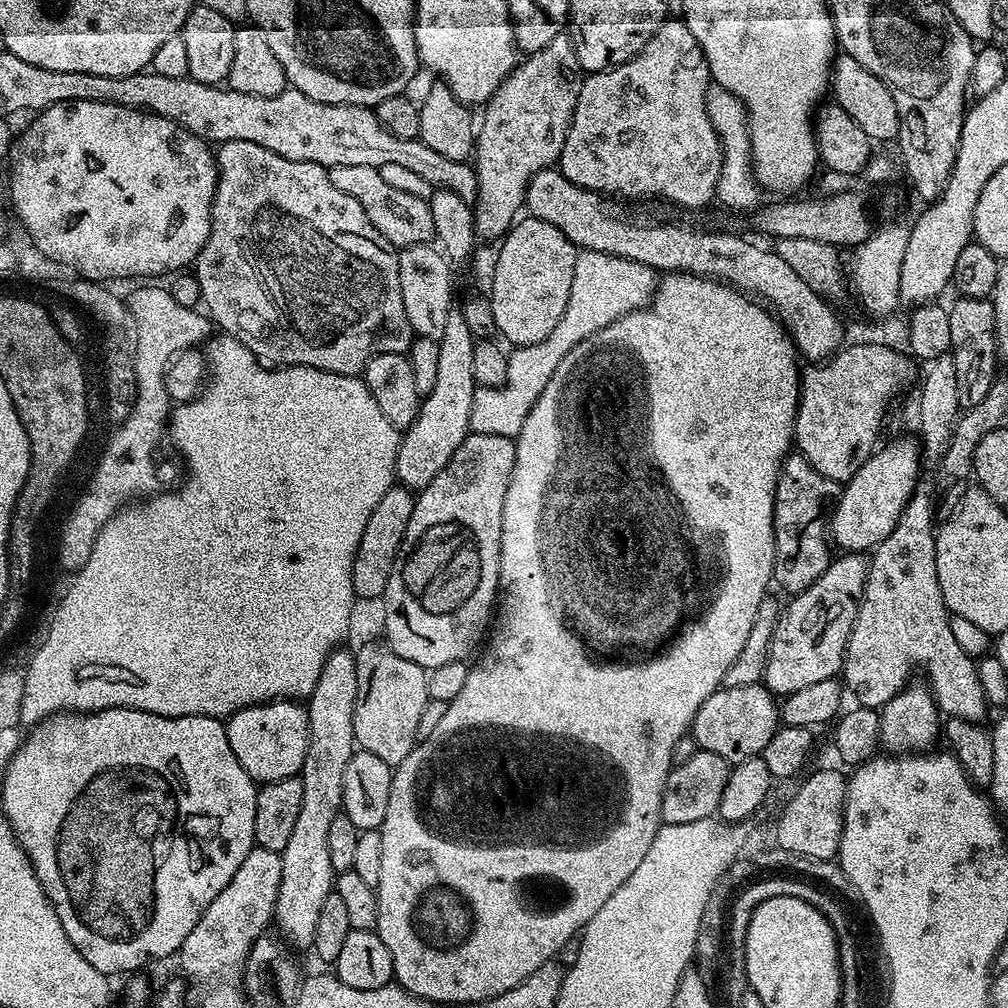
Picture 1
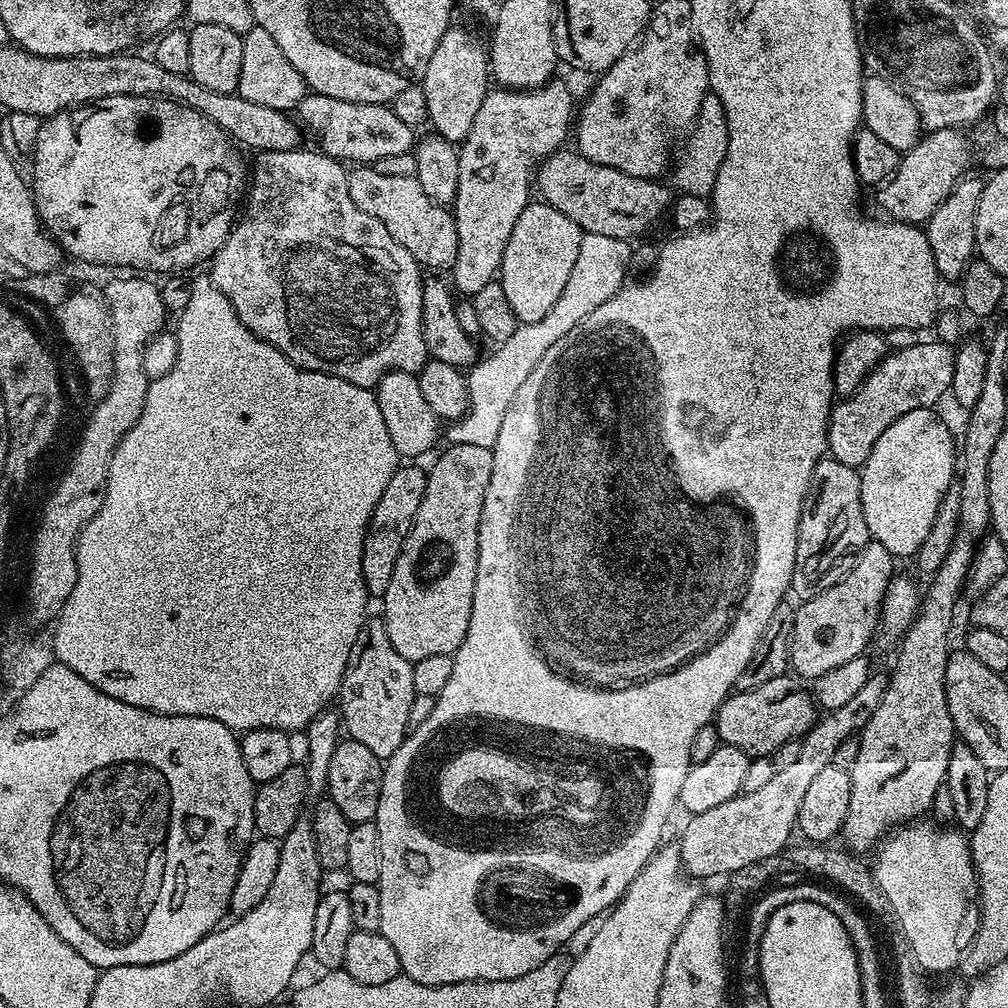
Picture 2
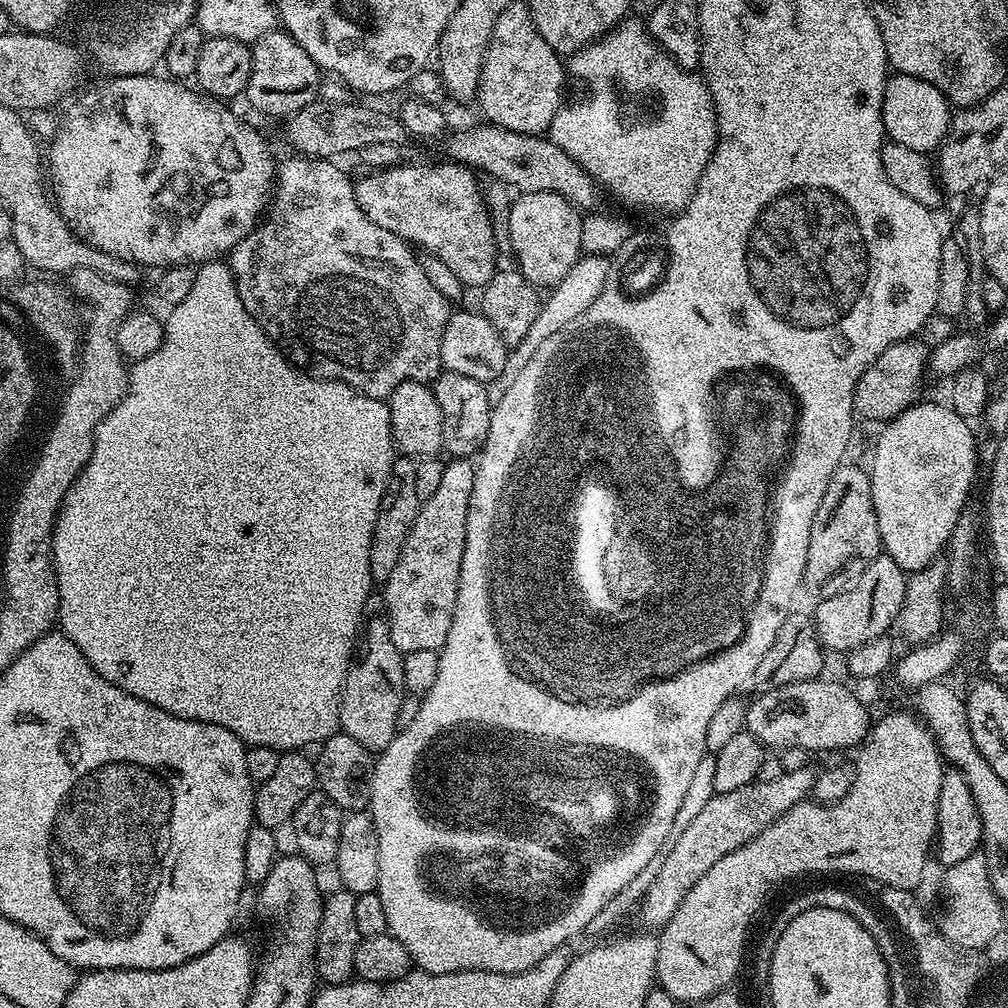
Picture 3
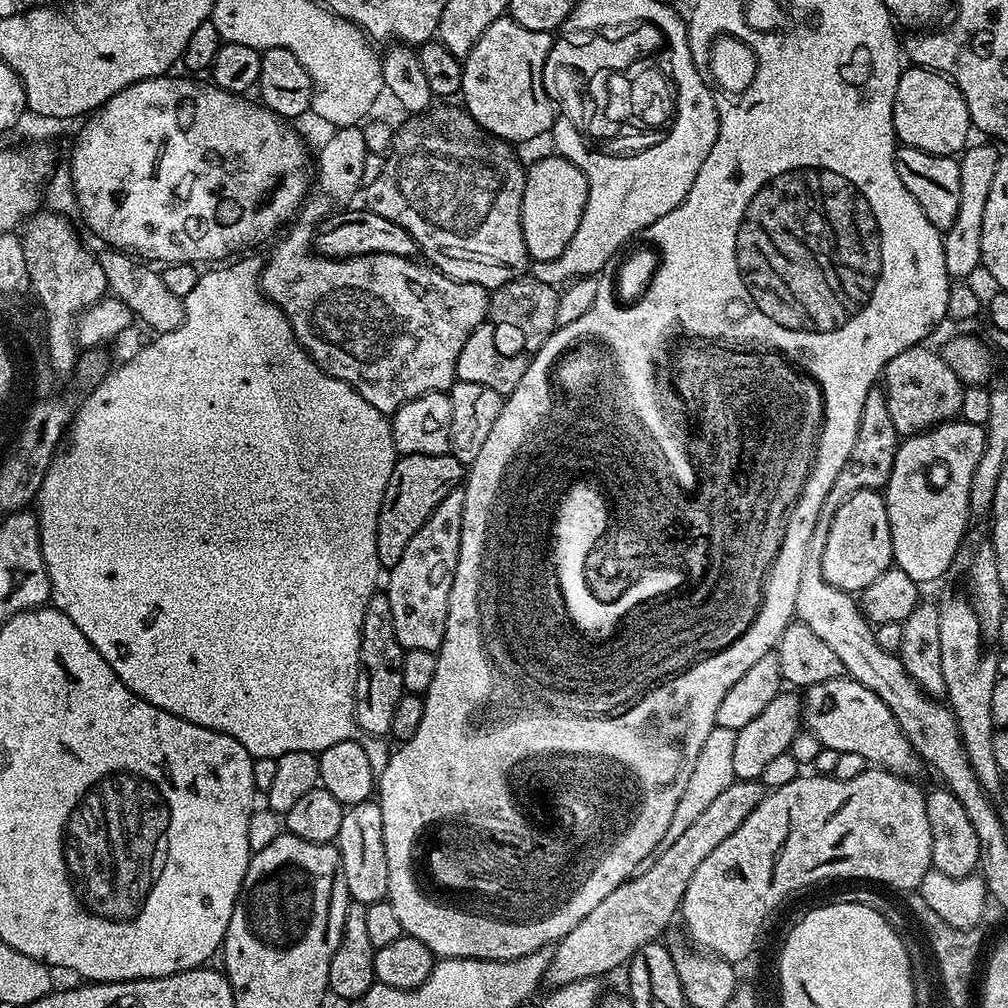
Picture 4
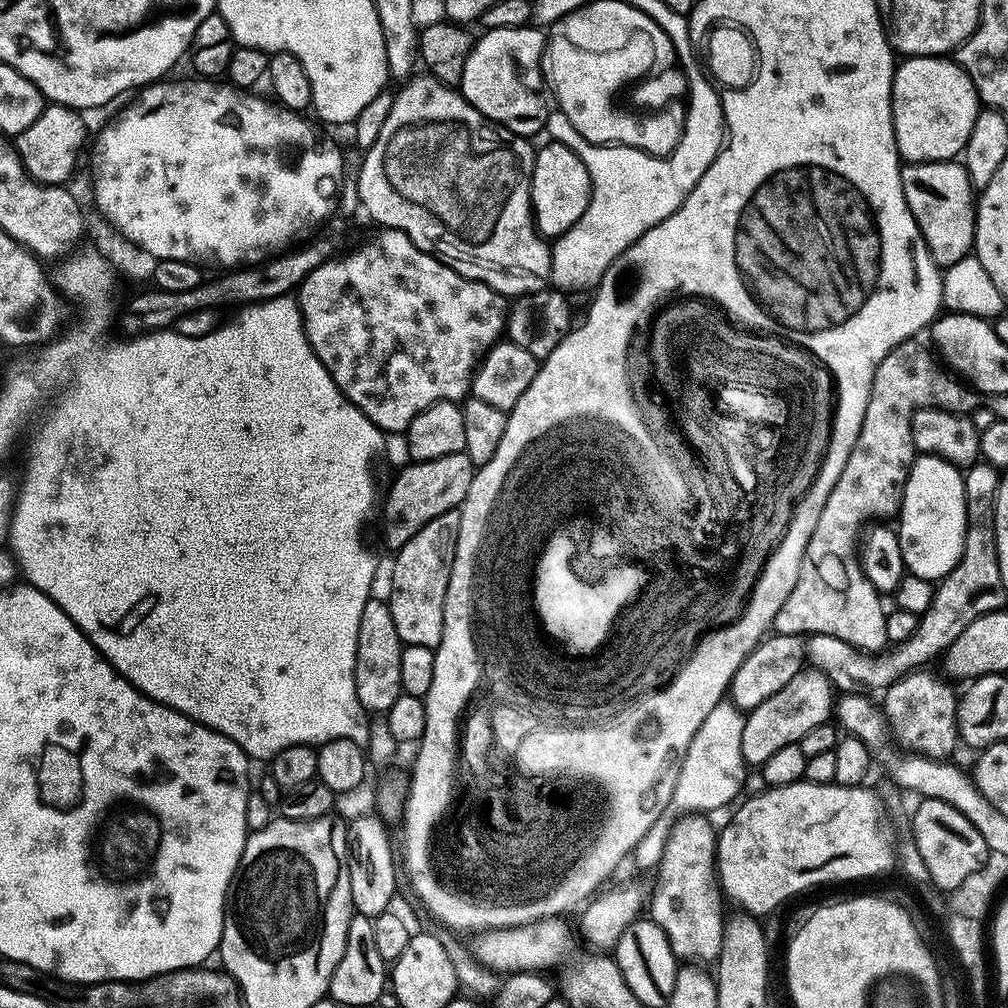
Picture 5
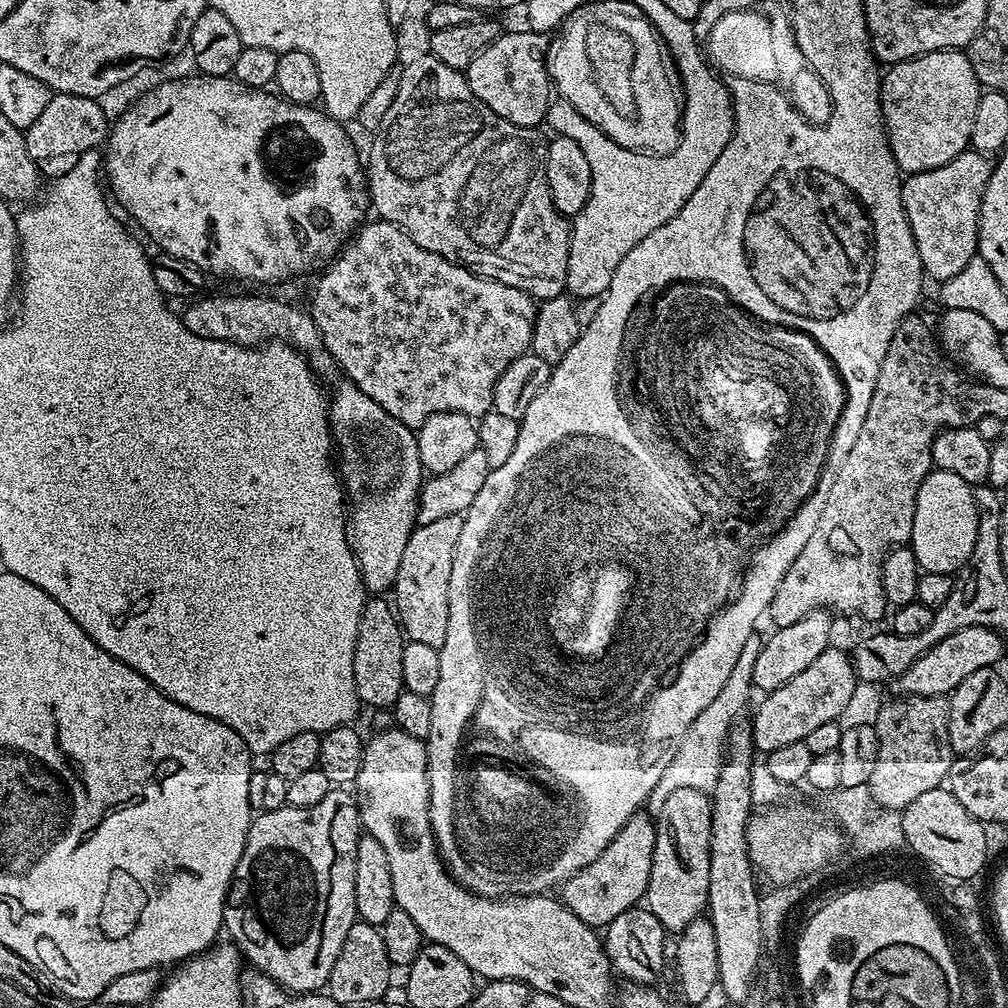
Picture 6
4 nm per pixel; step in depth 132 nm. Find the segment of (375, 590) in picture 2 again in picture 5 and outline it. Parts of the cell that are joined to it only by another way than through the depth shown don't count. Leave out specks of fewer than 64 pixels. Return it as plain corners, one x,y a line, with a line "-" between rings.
465,451
446,454
442,458
433,460
408,462
408,465
397,474
396,481
389,486
388,497
385,500
383,497
382,500
382,508
384,504
384,544
389,548
389,553
399,552
402,546
406,546
406,542
410,542
410,538
414,534
418,534
418,530
422,530
422,526
426,522
438,518
438,514
446,514
459,509
470,490
473,475
474,465

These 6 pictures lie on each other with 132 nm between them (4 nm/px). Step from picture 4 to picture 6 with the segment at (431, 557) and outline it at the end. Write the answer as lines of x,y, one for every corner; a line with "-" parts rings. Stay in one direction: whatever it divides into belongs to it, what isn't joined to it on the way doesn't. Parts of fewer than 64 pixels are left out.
458,515
420,524
412,529
406,550
402,550
402,562
398,562
394,585
394,611
408,640
438,649
446,642
446,622
450,622
450,570
454,566
456,543
458,534
462,534
463,521
463,515

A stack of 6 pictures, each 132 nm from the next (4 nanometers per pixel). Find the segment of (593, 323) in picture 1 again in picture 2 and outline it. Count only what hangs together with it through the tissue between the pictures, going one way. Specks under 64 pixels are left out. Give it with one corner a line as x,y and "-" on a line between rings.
587,234
586,250
578,254
578,262
574,262
574,270
570,270
570,279
566,282
566,290
558,298
558,302
550,310
546,318
533,324
520,324
506,342
495,345
488,357
477,359
467,369
468,378
468,414
455,421
455,443
462,446
486,446
492,448
498,442
498,428
502,426
502,418
506,418
506,410
510,402
514,402
514,394
526,382
530,370
542,362
542,354
568,333
590,310
598,310
602,302
606,302
625,283
626,266
632,254
631,243
626,240
607,237
604,234

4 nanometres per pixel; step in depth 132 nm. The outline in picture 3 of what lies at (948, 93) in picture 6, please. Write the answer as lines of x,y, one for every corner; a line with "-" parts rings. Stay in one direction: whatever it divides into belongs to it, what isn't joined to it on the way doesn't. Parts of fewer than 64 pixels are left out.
892,74
884,84
882,118
887,139
893,144
901,144
915,152
935,153
944,143
953,115
947,96
922,78

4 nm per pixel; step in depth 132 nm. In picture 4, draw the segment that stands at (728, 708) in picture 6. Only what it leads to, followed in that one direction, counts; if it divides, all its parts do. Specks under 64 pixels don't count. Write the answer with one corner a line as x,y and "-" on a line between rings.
725,727
712,728
710,735
706,738
706,743
702,746
702,751
698,754
698,762
694,764
694,772
690,774
690,781
687,782
686,790
683,791
682,798
679,799
677,809
674,810
674,821
670,822
669,829
664,837
658,842
654,850
650,850
642,862
638,864
636,874
644,874
654,866
666,854
670,847
678,842
679,838
685,834
687,827
691,825
703,813
714,799
718,798
726,790
727,786
735,781
734,768
734,742
736,732
726,730

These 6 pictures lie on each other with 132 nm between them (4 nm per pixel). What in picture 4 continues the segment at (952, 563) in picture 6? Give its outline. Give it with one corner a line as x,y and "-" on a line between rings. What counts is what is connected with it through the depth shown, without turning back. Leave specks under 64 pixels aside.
961,418
899,441
890,478
882,489
890,518
892,558
916,585
947,577
948,567
970,527
968,499
974,466
982,458
985,429

